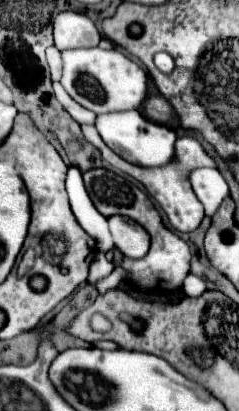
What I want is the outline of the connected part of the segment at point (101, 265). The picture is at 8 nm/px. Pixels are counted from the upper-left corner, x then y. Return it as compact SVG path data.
M98 252L96 254L96 258L94 258L94 262L90 264L90 272L88 272L88 284L90 286L96 286L96 282L98 280L102 280L102 278L106 278L110 272L112 272L112 262L108 262L106 260L106 256L102 254L102 252Z

